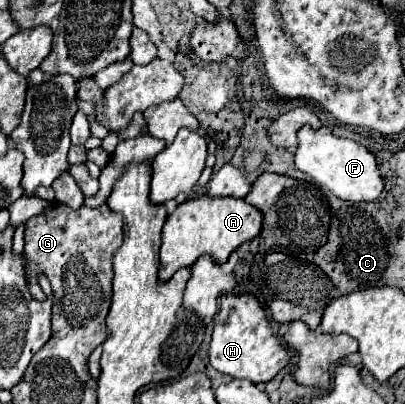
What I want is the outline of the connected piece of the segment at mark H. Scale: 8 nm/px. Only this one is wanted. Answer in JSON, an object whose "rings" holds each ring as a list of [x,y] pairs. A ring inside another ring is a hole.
{"rings":[[[226,293],[220,297],[220,311],[216,315],[216,325],[210,341],[210,365],[214,369],[234,379],[266,383],[274,379],[288,365],[288,361],[290,357],[286,347],[272,333],[266,311],[254,295]]]}

